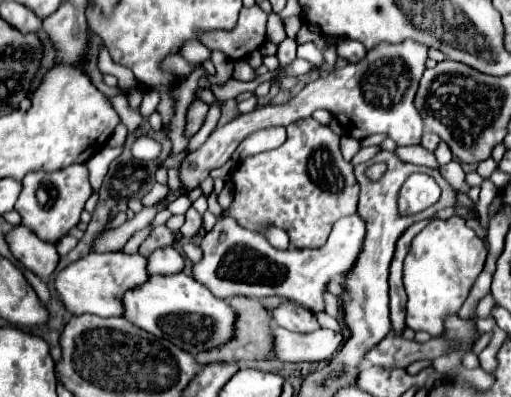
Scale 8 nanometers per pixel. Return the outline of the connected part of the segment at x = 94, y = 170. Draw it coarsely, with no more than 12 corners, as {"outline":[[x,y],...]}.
{"outline":[[103,147],[87,161],[89,181],[99,189],[123,147]]}

